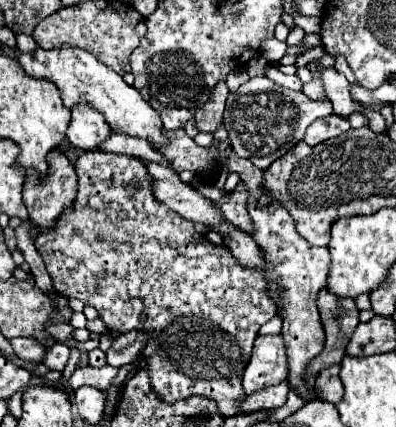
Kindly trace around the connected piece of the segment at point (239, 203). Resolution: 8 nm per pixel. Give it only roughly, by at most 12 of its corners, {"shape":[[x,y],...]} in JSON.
{"shape":[[237,184],[233,194],[215,202],[229,224],[247,232],[247,188]]}

